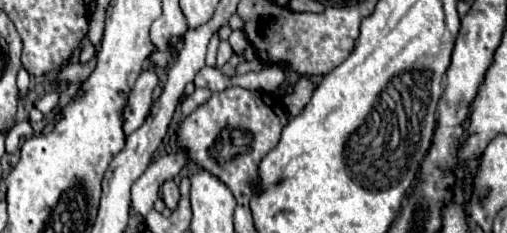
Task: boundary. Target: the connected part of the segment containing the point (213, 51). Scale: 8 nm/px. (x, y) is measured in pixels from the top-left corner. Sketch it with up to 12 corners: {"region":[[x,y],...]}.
{"region":[[218,31],[209,41],[206,65],[214,67],[220,43]]}

